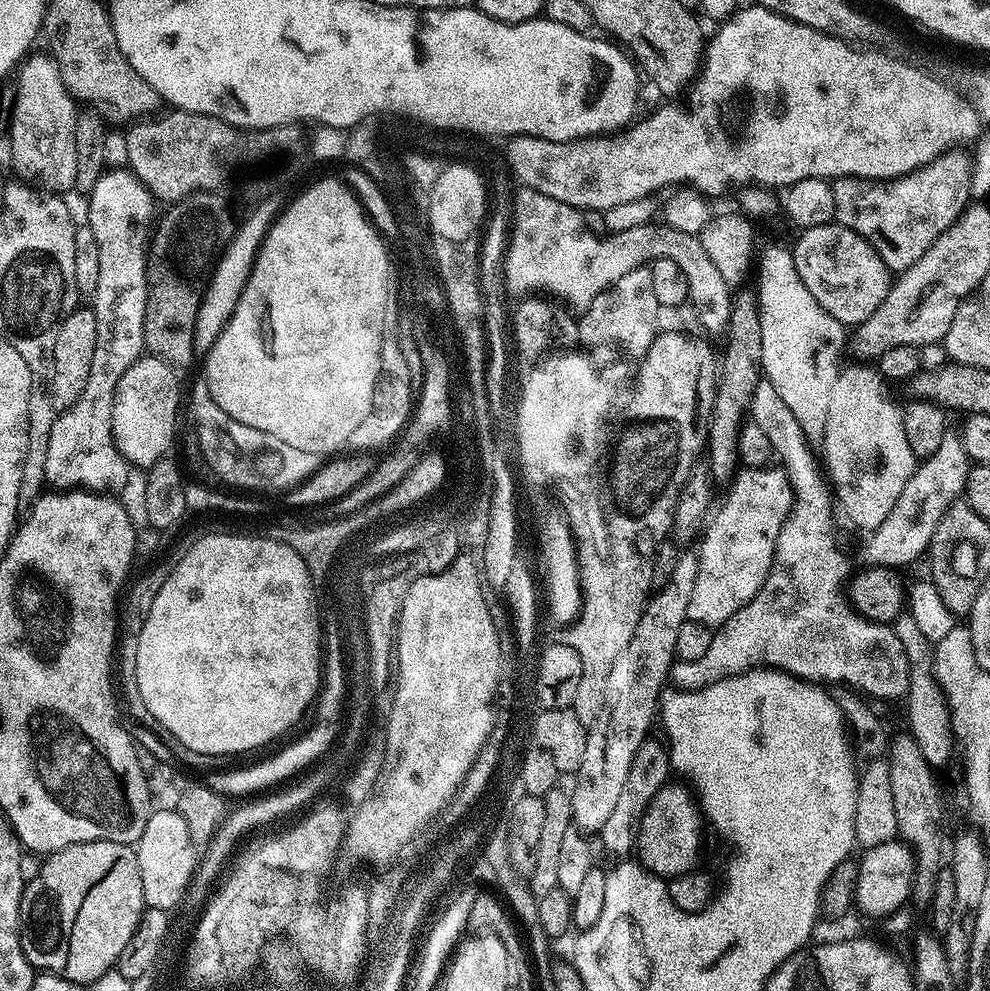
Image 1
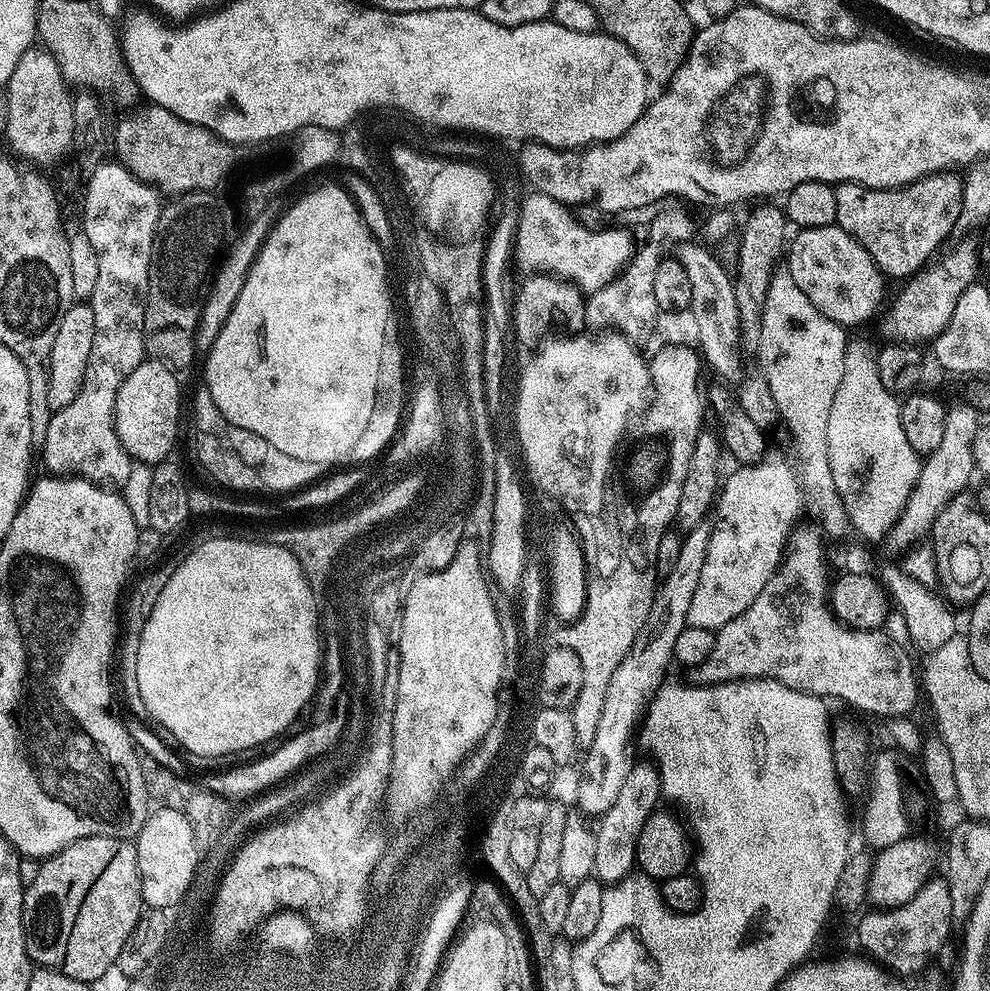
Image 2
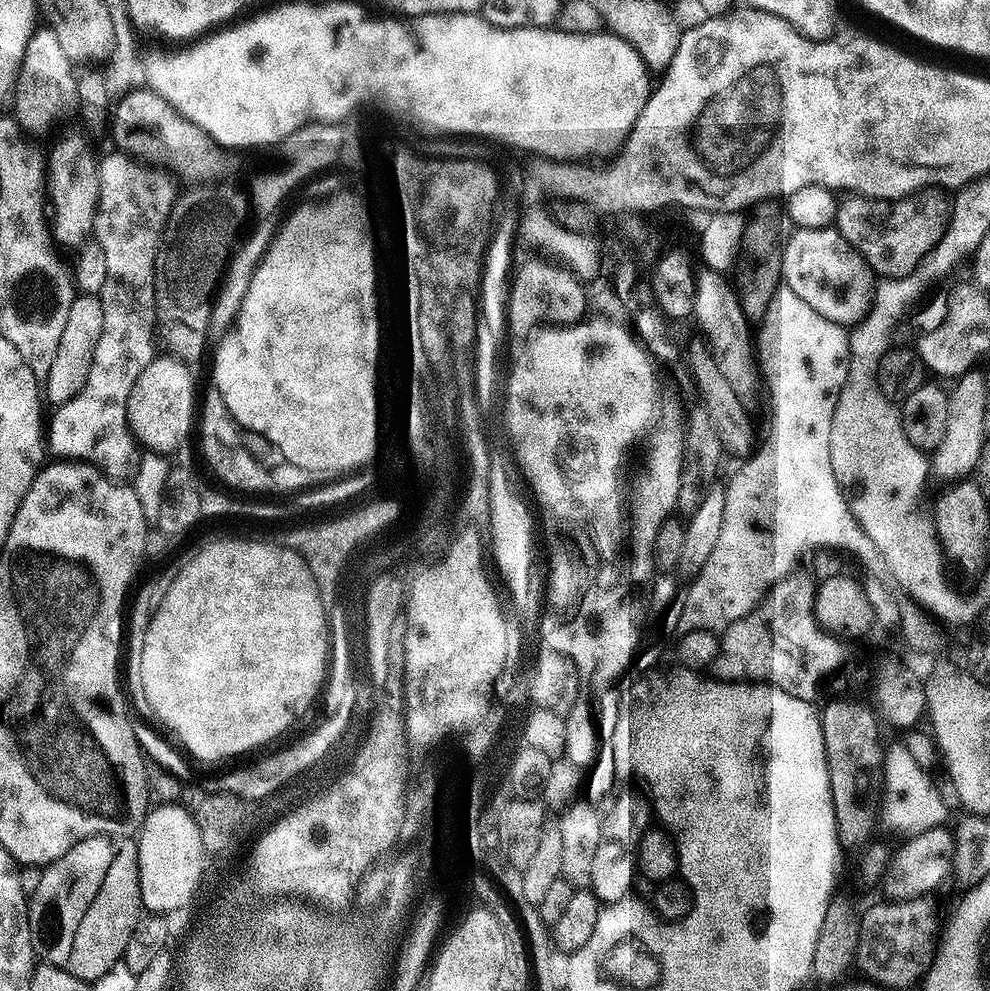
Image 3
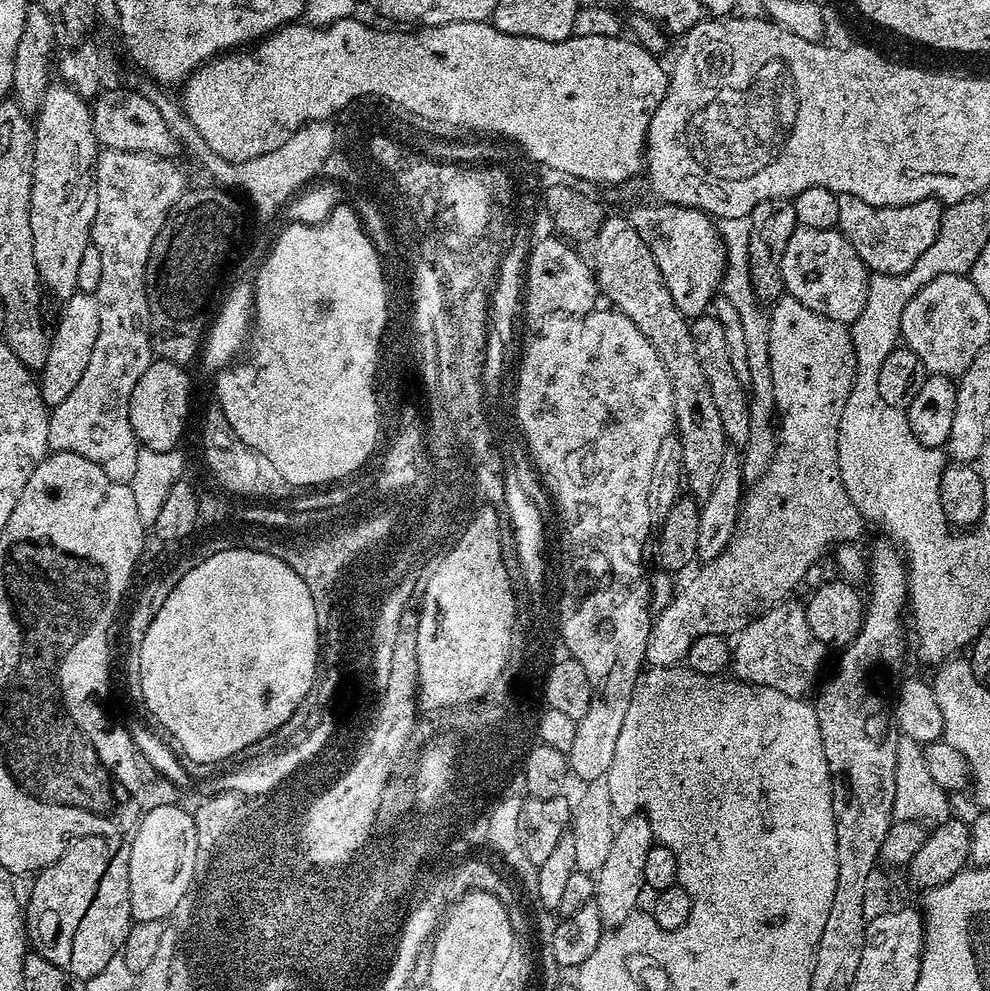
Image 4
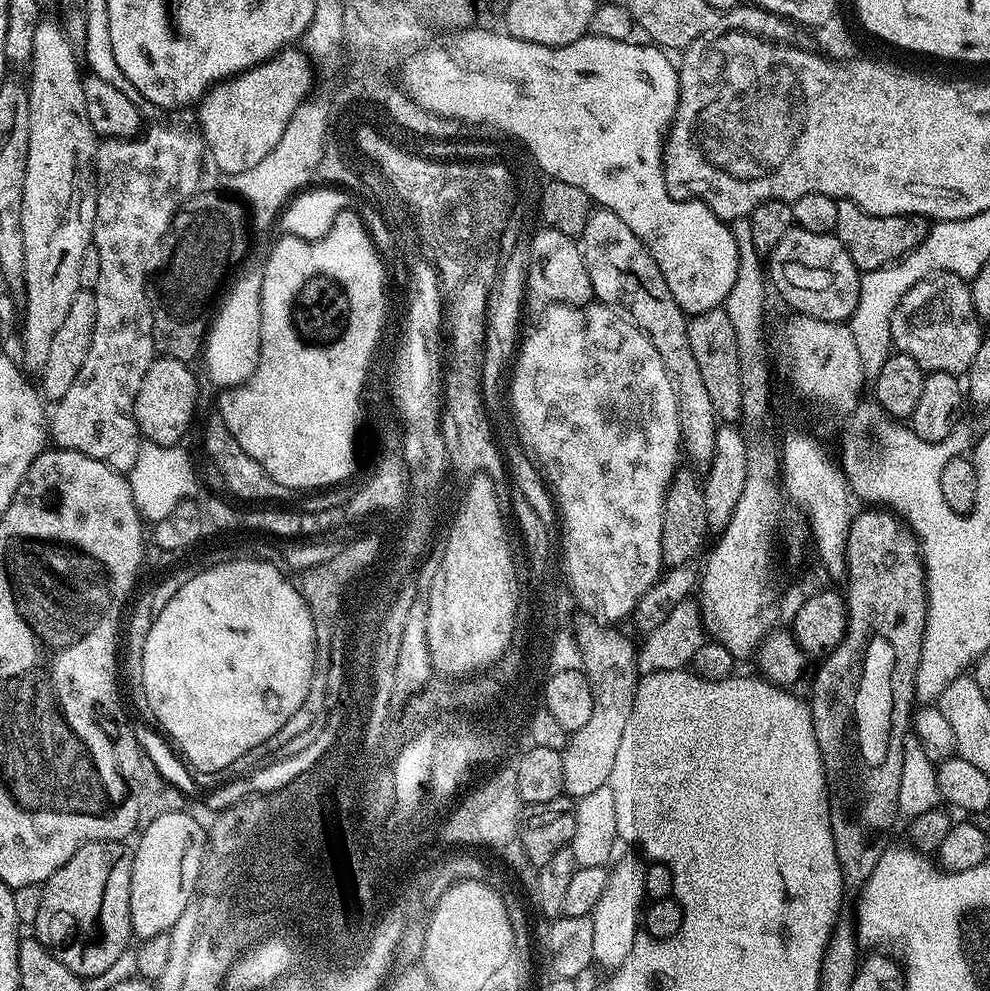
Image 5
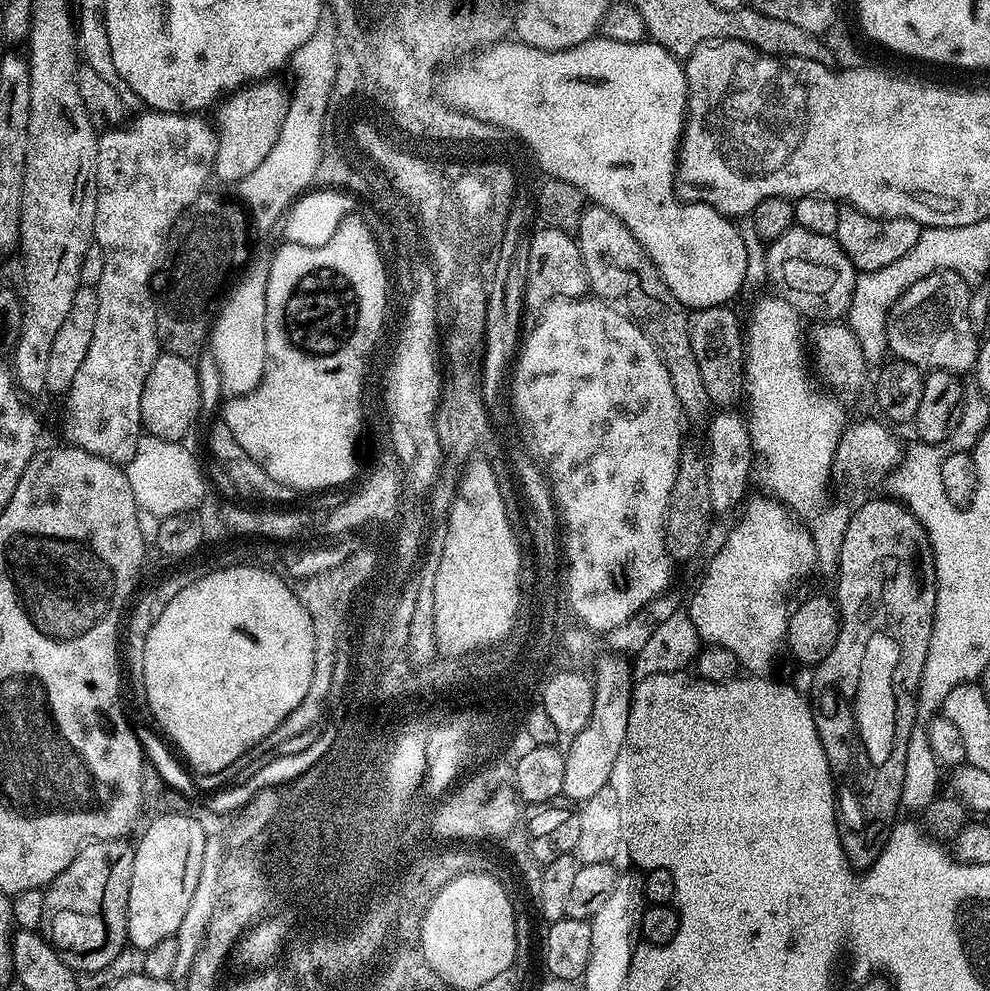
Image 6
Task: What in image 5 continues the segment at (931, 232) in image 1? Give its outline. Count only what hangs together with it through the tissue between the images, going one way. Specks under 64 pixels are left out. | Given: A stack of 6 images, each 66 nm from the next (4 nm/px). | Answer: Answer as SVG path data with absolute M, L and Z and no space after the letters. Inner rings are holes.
M837 200L838 226L835 236L842 246L852 255L852 261L861 273L886 268L889 264L903 260L924 240L930 227L929 221L923 216L875 216L863 212L860 207L849 200Z

